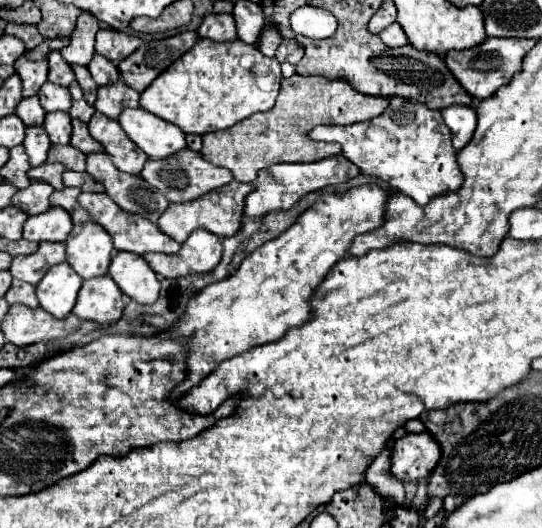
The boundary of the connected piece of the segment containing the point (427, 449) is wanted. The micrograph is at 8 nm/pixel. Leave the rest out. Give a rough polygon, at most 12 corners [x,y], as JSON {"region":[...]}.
{"region":[[426,430],[392,444],[398,480],[428,478],[440,444]]}

